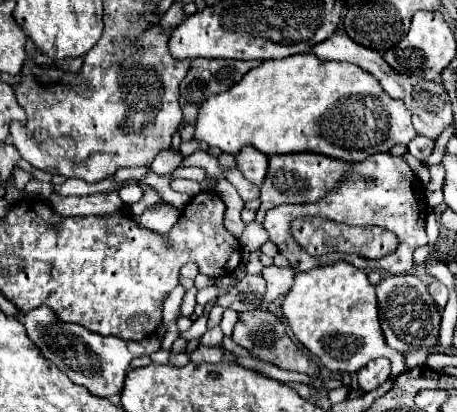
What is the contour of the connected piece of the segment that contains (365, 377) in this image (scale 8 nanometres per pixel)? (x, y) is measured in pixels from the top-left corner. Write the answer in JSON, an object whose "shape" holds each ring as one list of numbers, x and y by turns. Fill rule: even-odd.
{"shape":[[376,358,370,364,366,364,362,370,356,372,358,384,364,392,370,392,378,388,384,380,390,378,390,360,388,358]]}

